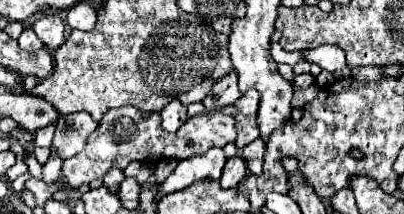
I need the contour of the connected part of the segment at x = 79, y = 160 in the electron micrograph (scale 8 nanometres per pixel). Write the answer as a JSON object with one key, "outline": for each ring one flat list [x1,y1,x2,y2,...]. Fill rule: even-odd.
{"outline":[[119,107,111,109,99,121,99,127,89,135,85,149,63,161,63,177,71,189,79,189,81,185,91,183,93,179,103,179,103,175,111,167,125,169,133,161,143,161,147,165,155,165,161,159,187,159,195,155,207,153,211,147,225,147,235,139,235,119,231,115,221,115,219,111,211,111,189,118,185,125,179,127,177,133,167,133,161,127,161,115,149,113,147,117,137,107]]}

